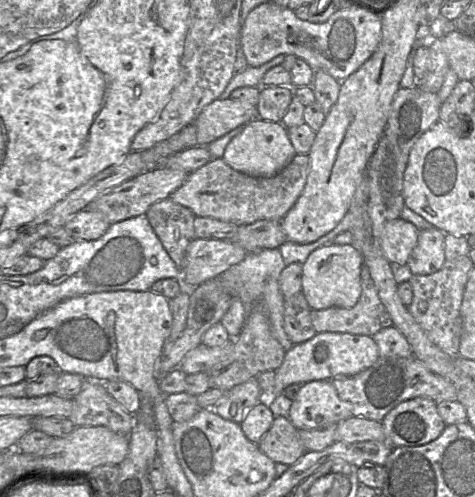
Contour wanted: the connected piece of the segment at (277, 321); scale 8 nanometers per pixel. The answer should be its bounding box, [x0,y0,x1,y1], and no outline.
[218,249,293,352]

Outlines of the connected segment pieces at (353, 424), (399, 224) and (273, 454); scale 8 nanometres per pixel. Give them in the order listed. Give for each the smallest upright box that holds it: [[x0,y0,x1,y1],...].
[[335,416,386,443],[380,218,418,265],[258,417,306,466]]

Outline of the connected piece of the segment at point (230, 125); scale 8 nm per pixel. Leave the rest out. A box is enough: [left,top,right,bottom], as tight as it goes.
[193,99,257,146]

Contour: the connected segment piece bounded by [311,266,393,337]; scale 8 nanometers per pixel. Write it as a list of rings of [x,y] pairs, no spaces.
[[[362,266],[360,277],[361,295],[352,308],[331,307],[311,311],[316,333],[337,332],[372,337],[381,329],[393,325],[365,266]]]

